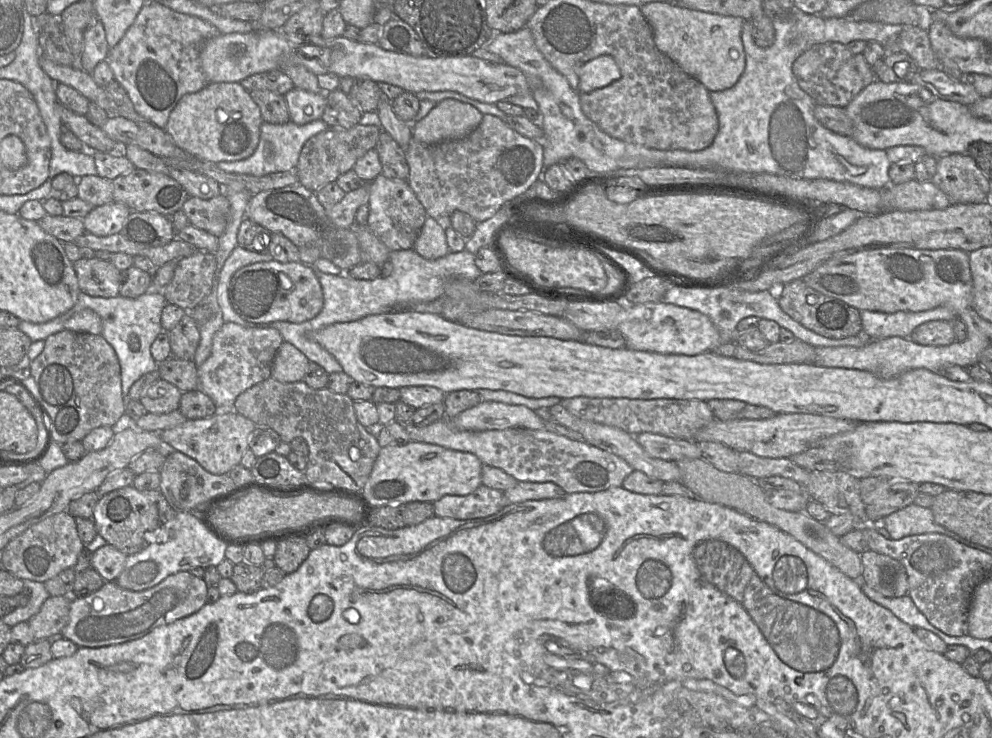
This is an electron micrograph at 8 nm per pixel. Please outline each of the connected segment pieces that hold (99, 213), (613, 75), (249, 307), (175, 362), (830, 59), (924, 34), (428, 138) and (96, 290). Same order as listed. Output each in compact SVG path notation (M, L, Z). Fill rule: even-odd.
M116 201L96 206L83 218L84 228L97 236L121 233L130 212L128 206Z
M601 55L586 62L579 69L579 89L589 93L611 84L620 76L615 60L610 55Z
M271 260L256 262L240 268L231 279L229 298L235 312L249 323L271 323L277 321L300 323L316 317L324 305L322 287L313 268L301 261L281 263Z
M171 356L158 364L160 378L175 385L181 392L199 389L197 366L193 360Z
M839 42L815 44L803 52L792 65L799 87L817 104L845 108L865 87L855 67L853 54L847 45Z
M903 25L898 35L898 49L907 53L920 70L938 69L938 58L932 50L927 30L917 25Z
M444 99L413 124L413 138L426 145L462 139L478 127L482 118L483 114L471 104Z
M82 257L73 263L73 268L82 293L103 298L119 296L121 271L110 261Z

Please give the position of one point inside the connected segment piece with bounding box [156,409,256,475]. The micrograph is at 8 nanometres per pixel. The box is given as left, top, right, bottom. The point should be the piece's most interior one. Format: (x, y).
(218, 443)

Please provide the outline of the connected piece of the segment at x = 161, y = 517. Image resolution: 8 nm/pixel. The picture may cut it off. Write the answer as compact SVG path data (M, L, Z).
M126 486L99 498L94 507L93 522L107 544L129 556L142 551L149 544L150 533L171 521L176 513L159 489L139 491Z

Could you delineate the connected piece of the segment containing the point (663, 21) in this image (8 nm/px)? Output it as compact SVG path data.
M651 2L640 9L652 29L657 49L685 73L699 81L709 92L729 89L738 82L746 64L741 38L745 22L743 18L701 12L671 2Z

